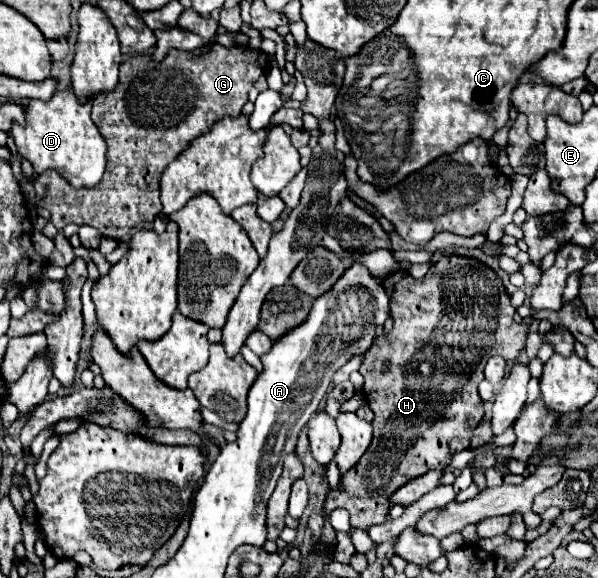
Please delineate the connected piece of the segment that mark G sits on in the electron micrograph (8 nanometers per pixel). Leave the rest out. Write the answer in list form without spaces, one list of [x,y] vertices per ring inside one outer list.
[[[217,42],[191,52],[173,48],[161,62],[155,62],[149,54],[131,56],[119,66],[117,86],[109,92],[99,92],[93,98],[91,118],[109,142],[107,166],[101,182],[93,188],[75,188],[57,170],[47,170],[35,180],[37,204],[51,212],[51,222],[55,228],[63,228],[69,222],[91,224],[99,228],[101,236],[113,240],[125,238],[129,228],[139,222],[153,222],[153,218],[161,212],[159,184],[163,168],[175,160],[175,156],[191,142],[191,138],[207,132],[217,120],[223,116],[239,116],[243,104],[249,100],[249,90],[267,70],[267,66],[269,56],[263,50],[253,50],[247,46],[225,48]]]

